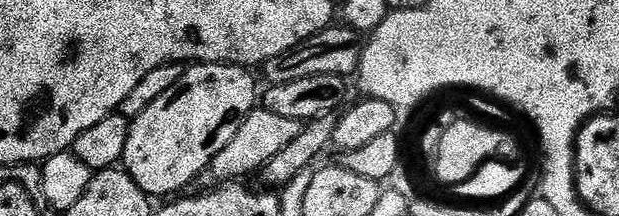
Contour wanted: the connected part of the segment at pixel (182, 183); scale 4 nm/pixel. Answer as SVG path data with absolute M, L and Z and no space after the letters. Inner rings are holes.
M193 63L188 66L182 72L181 78L179 79L179 83L175 83L175 87L171 87L168 89L168 91L163 91L163 95L159 95L159 99L155 99L155 103L151 103L151 107L147 107L147 111L143 111L140 113L137 117L132 118L131 124L129 126L129 134L127 135L127 147L125 148L125 156L123 158L123 169L124 172L129 174L129 177L137 184L137 186L140 187L141 190L143 190L144 193L148 193L150 198L157 199L157 197L165 197L161 199L169 199L172 198L174 195L180 194L182 191L180 189L185 189L188 187L188 185L192 186L194 182L196 182L197 177L200 173L203 172L203 170L208 167L208 165L211 163L211 159L215 159L215 155L219 155L219 151L223 151L223 147L227 147L227 143L231 143L231 138L235 136L235 131L239 131L239 127L243 127L243 123L247 119L247 115L251 115L251 111L253 108L258 104L259 101L259 89L257 93L257 81L255 78L252 77L250 70L248 68L242 67L240 65L226 65L224 63Z

